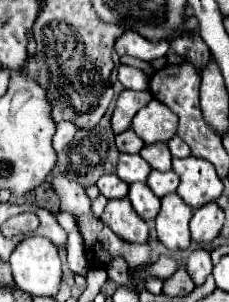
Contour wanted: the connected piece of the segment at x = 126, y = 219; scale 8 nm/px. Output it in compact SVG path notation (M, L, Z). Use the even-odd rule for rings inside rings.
M126 197L108 201L104 213L100 215L100 221L104 221L104 225L108 225L116 235L120 235L128 243L142 245L148 241L148 225L144 219L138 217Z

